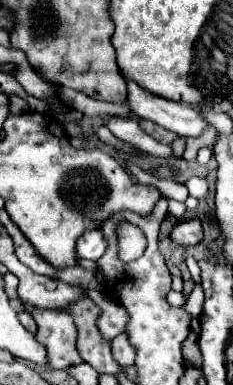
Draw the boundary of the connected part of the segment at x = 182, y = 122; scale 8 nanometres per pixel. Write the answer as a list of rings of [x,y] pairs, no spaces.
[[[128,81],[128,107],[138,119],[154,121],[156,125],[174,131],[182,137],[198,137],[206,129],[204,117],[188,105],[180,105],[176,101],[168,101],[164,97],[156,97],[154,93],[144,93],[134,81]]]

